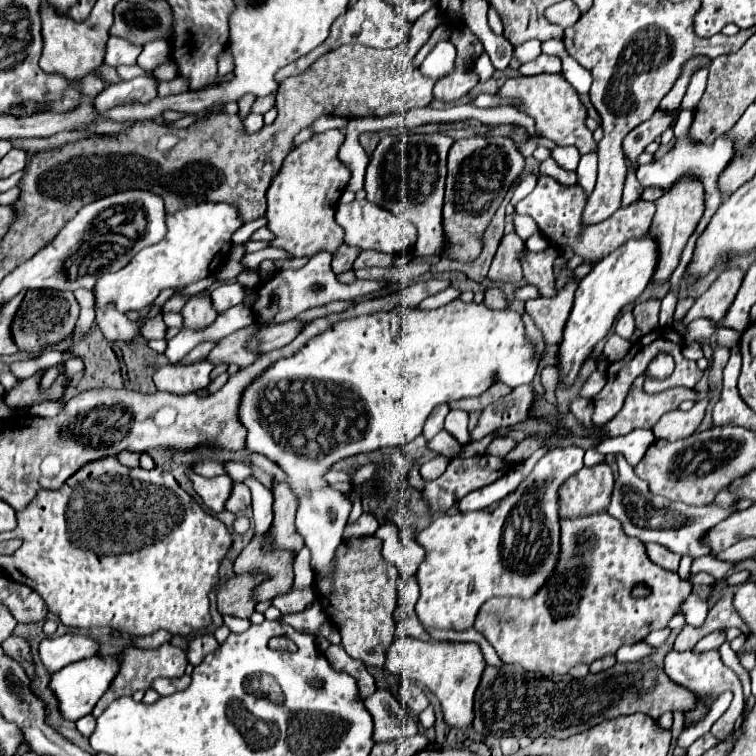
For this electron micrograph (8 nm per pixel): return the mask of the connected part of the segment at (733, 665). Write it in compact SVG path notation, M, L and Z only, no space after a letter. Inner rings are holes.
M726 641L719 647L719 653L723 663L738 675L742 683L745 701L747 701L751 695L751 681L749 673L740 664L739 658L731 649L729 642Z

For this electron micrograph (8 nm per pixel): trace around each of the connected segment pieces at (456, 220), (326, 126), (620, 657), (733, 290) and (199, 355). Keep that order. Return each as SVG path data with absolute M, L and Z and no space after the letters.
M473 136L473 138L463 138L463 140L453 142L453 146L449 150L449 174L447 174L447 190L445 190L445 206L443 206L445 232L449 234L449 250L445 250L445 256L451 256L455 260L463 260L463 262L469 262L469 260L479 256L479 252L481 252L479 236L483 234L485 226L493 218L495 210L503 202L509 188L523 174L523 168L525 168L525 158L517 150L517 146L511 138L505 138L505 136L493 136L493 138Z
M321 116L321 118L317 118L311 126L315 126L317 132L323 132L323 130L331 130L331 128L341 130L341 128L345 128L347 124L349 124L347 118L339 118L339 116Z
M637 642L633 646L621 646L621 652L617 652L617 662L631 664L631 662L639 662L653 654L655 654L655 646L651 646L647 642Z
M729 268L725 270L713 286L697 298L697 302L691 306L682 323L687 326L696 318L708 318L711 320L723 320L741 288L741 270Z
M203 342L203 344L197 344L181 362L179 362L179 366L189 366L189 364L195 364L195 362L201 362L201 360L205 360L207 358L207 354L209 354L209 350L215 346L215 342Z

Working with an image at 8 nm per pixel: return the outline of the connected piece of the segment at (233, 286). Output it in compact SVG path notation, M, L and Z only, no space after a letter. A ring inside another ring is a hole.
M227 282L227 284L223 284L223 286L219 286L219 288L215 288L211 292L213 306L215 306L215 310L219 314L223 310L235 306L235 304L241 304L245 300L245 296L247 296L247 288L241 286L241 284L237 284L237 282Z

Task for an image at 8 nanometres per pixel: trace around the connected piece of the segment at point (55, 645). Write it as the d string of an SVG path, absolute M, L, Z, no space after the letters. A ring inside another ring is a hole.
M65 634L59 638L45 638L39 644L39 658L47 672L57 672L67 664L89 658L97 652L97 644L85 636Z

